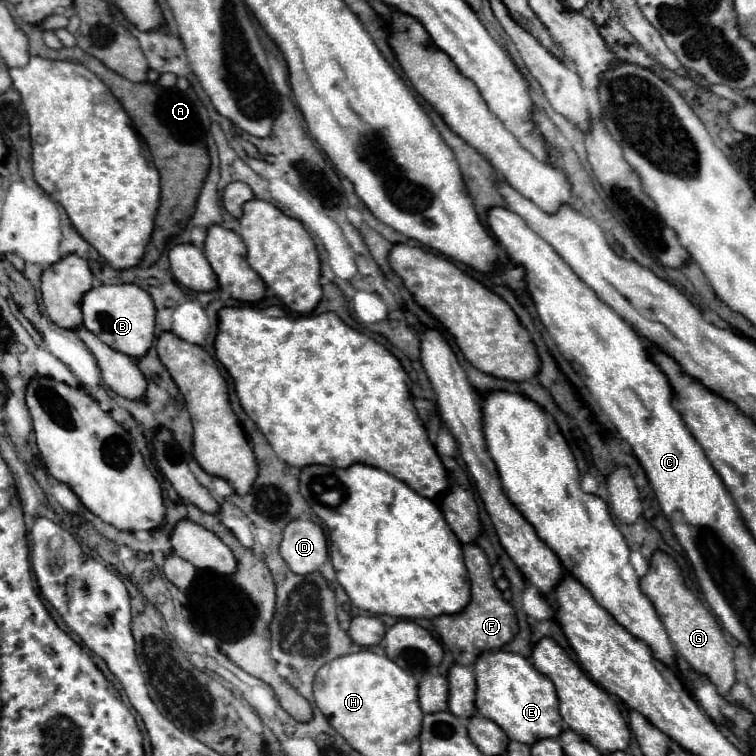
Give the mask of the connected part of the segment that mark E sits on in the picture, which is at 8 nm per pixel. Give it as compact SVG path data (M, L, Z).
M486 651L474 663L476 673L476 709L480 717L494 721L512 741L534 745L540 739L556 739L564 731L564 721L558 709L554 683L534 669L534 665L510 651Z

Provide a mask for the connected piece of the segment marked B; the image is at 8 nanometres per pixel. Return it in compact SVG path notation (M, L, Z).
M134 283L124 285L100 285L90 289L82 299L84 327L98 339L108 343L114 351L120 351L132 359L140 359L154 343L154 317L156 307L152 297Z

